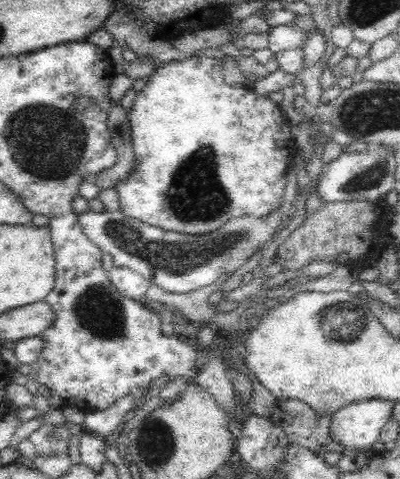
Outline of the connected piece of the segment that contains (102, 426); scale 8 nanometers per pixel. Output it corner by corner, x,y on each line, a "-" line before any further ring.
126,395
105,410
85,413
84,428
105,441
105,438
115,430
117,425
125,421
125,414
134,409
135,398
133,395

